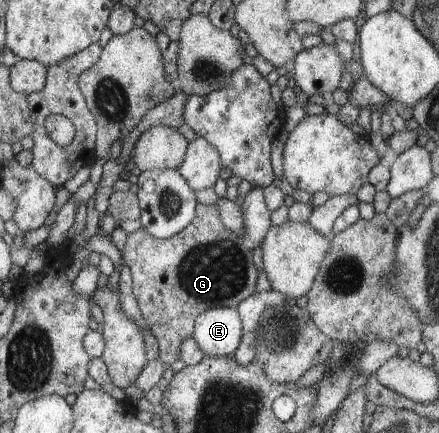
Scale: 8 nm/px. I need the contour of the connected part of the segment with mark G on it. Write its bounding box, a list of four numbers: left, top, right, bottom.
[123,203,258,366]

